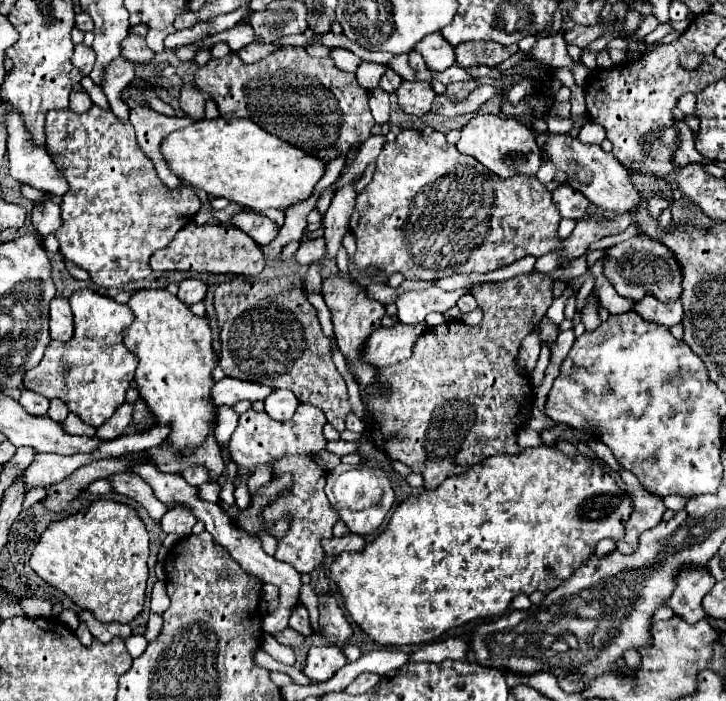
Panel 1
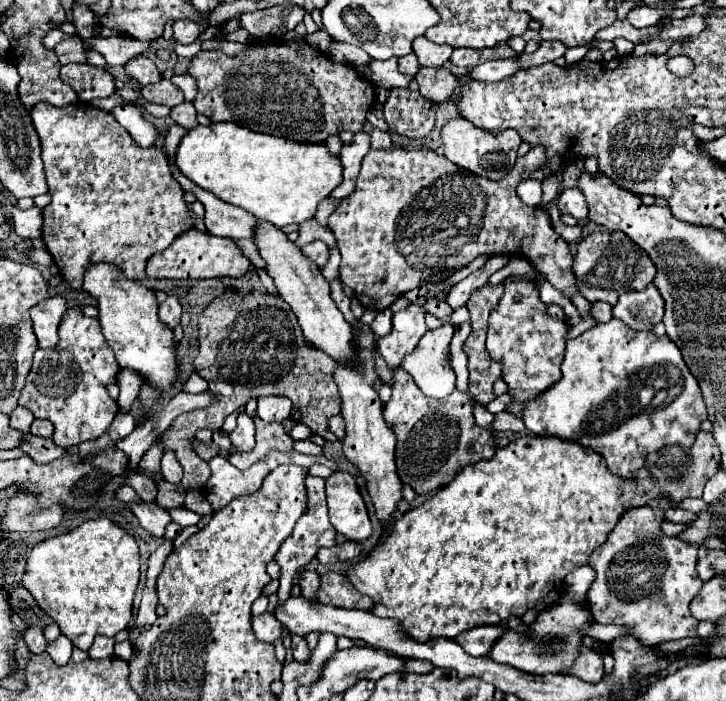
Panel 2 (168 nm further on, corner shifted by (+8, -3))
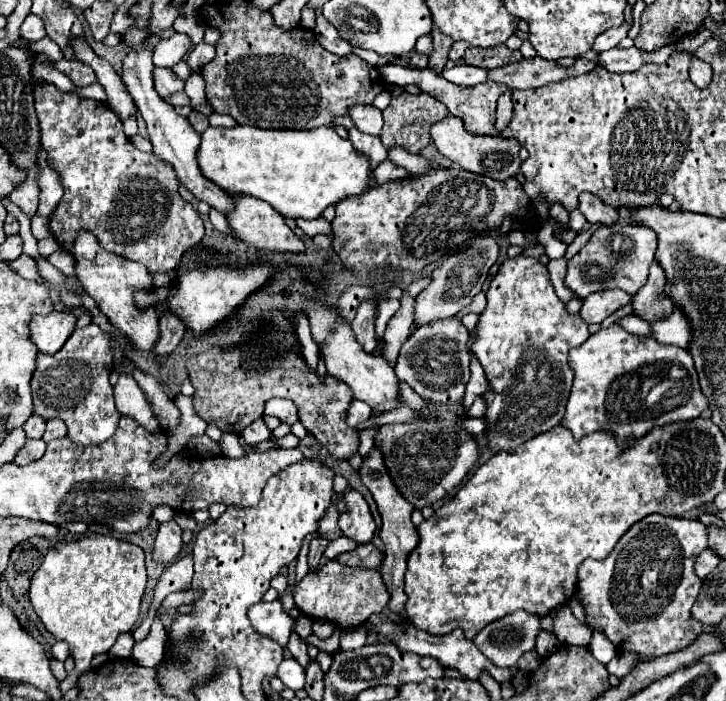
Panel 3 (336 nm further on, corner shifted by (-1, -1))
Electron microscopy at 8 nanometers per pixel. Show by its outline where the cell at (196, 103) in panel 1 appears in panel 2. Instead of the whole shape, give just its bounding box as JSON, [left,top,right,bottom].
[170,101,198,129]

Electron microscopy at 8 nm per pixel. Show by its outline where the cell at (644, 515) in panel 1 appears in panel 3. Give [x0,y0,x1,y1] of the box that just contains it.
[577,513,707,661]

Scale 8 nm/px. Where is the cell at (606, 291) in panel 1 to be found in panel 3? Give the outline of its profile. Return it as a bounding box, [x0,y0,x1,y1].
[579,289,631,323]

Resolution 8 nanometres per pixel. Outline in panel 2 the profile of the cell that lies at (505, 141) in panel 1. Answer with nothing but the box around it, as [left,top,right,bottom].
[440,117,520,181]

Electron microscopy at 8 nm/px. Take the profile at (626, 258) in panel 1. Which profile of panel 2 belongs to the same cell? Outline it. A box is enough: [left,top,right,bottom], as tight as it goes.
[574,231,656,305]

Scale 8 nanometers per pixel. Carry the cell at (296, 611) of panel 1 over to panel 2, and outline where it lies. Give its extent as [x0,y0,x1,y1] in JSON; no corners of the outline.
[290,635,310,663]

